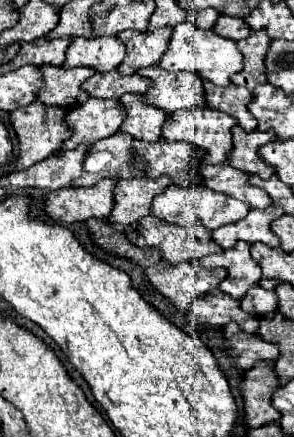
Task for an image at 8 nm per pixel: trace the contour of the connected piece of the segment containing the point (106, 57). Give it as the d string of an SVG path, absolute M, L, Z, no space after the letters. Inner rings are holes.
M116 36L102 38L74 38L66 50L62 68L92 68L96 72L110 72L122 62L122 44Z

